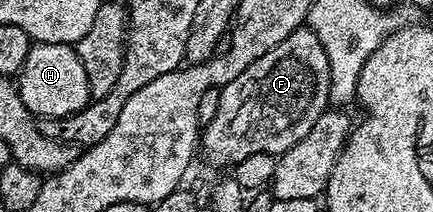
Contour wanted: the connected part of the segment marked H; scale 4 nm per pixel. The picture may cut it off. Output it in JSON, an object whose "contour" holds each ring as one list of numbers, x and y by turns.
{"contour":[[43,42,30,45,16,83,23,104,27,104,34,116,66,118,82,110,91,101,87,72,72,45]]}

